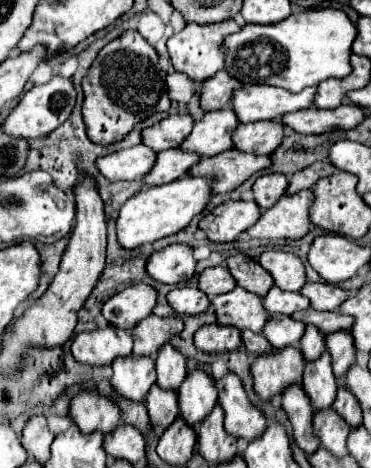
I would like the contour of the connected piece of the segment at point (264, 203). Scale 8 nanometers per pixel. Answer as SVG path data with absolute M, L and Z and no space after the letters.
M266 174L256 180L252 190L254 190L254 200L260 206L260 210L266 210L286 194L288 178L282 174Z

